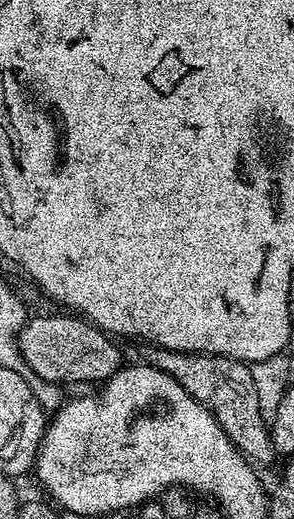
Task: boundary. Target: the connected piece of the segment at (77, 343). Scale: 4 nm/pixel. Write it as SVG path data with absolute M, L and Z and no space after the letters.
M61 313L65 315L37 315L26 318L25 327L17 338L17 348L21 351L23 361L43 381L60 383L97 383L104 384L105 380L110 379L116 371L120 371L123 366L121 351L116 347L114 340L105 332L93 326L88 319L78 317L73 313Z

